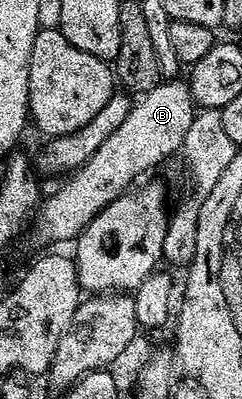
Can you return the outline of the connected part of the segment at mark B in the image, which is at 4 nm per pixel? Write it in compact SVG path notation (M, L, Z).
M183 79L164 80L156 84L154 90L143 93L133 103L130 114L126 114L126 122L122 122L122 126L118 126L118 130L114 130L114 134L110 134L110 138L106 138L106 142L102 142L102 146L98 146L98 150L94 150L92 157L82 167L77 168L75 172L71 173L63 181L65 184L49 200L47 197L39 205L38 211L30 224L30 232L32 228L33 238L40 244L56 244L59 240L75 241L80 231L106 205L117 200L119 196L124 195L141 179L139 176L143 172L148 172L151 168L158 167L163 160L168 160L172 155L175 154L176 156L181 151L183 138L186 137L186 130L194 122L197 111L198 105L192 101L192 92Z

